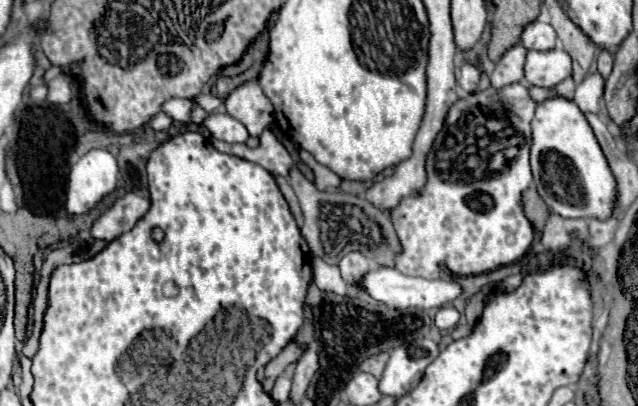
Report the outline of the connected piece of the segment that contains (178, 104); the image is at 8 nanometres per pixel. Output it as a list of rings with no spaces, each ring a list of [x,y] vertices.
[[[172,98],[168,102],[164,102],[162,110],[172,116],[178,122],[188,124],[190,122],[190,110],[192,110],[192,102],[190,100],[182,100],[182,98]]]

